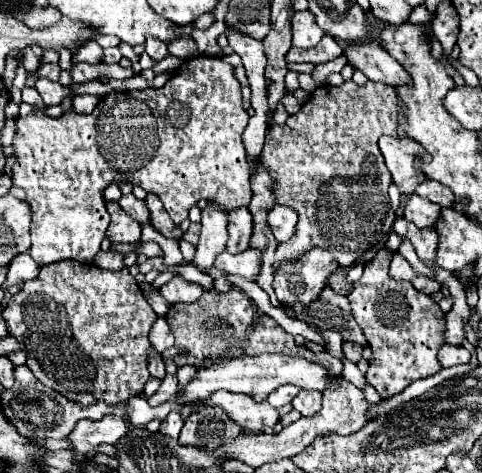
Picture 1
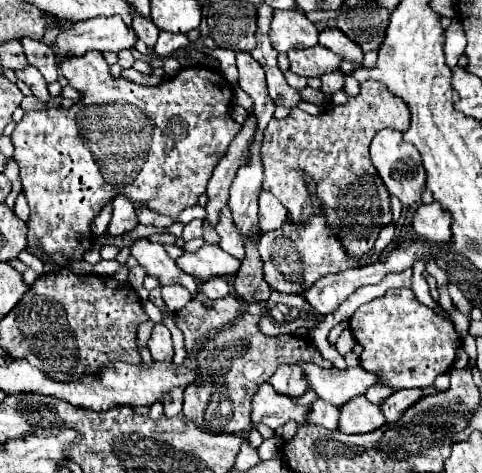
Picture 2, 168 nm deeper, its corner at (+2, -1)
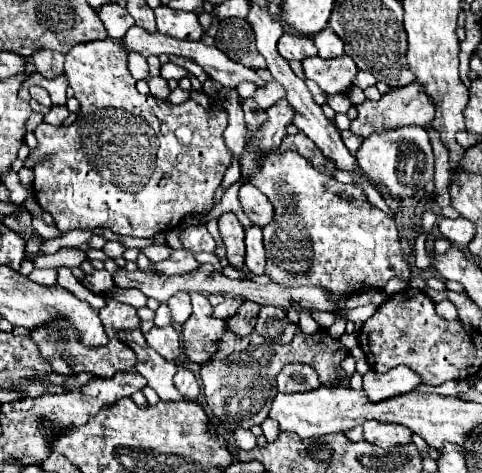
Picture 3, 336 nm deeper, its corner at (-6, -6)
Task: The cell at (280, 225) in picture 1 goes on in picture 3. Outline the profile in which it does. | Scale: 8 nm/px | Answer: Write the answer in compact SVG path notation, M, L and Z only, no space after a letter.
M242 183L240 191L238 191L238 199L240 205L244 209L244 213L250 217L250 221L258 227L264 227L272 221L274 217L274 207L268 201L266 195L262 195L254 185L250 183Z

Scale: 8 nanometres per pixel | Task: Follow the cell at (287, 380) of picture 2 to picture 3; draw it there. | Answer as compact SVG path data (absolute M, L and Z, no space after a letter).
M300 363L286 365L276 379L278 379L278 391L296 393L296 391L314 391L316 387L320 387L318 373L312 367Z

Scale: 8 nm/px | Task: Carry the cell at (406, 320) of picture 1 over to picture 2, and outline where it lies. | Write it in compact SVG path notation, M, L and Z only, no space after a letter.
M410 288L394 290L362 304L350 318L350 330L364 346L360 356L364 370L380 374L378 384L386 384L392 390L430 386L438 374L452 368L456 350L460 348L454 324L420 304Z

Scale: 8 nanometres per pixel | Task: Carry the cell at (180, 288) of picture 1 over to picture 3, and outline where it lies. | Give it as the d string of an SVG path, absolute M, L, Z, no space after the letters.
M176 293L174 297L170 297L168 305L172 309L174 323L178 323L178 325L182 325L188 319L188 315L192 313L192 305L190 305L190 299L188 299L188 293Z

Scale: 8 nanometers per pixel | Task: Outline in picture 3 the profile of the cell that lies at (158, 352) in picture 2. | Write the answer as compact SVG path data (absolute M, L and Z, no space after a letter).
M172 325L152 327L144 337L146 337L146 343L156 353L160 353L164 359L170 359L170 361L176 361L178 359L180 351L182 351L182 345L180 345L178 331Z

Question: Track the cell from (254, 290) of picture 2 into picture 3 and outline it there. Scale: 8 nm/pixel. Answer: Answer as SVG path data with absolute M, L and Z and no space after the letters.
M244 301L240 311L236 315L232 315L232 319L226 319L226 327L232 329L232 333L236 333L240 337L250 335L254 331L258 311L260 311L260 305L252 303L252 301Z

